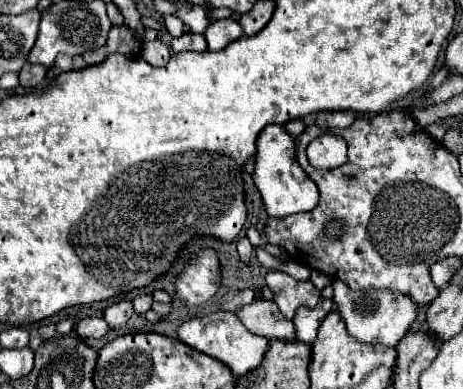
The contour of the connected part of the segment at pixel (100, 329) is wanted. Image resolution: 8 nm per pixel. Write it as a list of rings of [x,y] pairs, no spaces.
[[[84,318],[78,322],[78,336],[80,338],[104,338],[112,328],[102,318]]]

